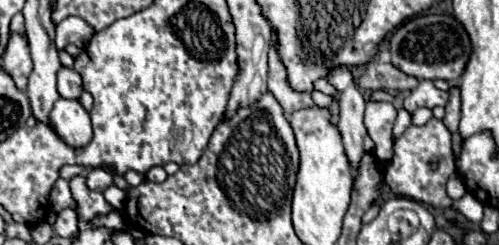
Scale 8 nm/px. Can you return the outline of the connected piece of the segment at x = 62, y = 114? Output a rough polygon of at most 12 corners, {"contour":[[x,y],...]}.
{"contour":[[60,97],[50,113],[72,147],[92,139],[90,115],[78,99]]}

